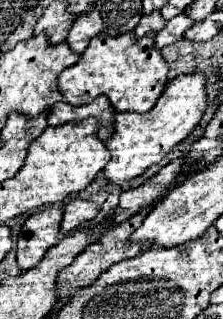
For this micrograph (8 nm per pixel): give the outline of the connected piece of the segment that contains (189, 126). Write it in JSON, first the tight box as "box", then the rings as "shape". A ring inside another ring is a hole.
{"box":[102,70,206,184],"shape":[[[200,70],[172,80],[150,112],[146,114],[118,112],[114,134],[106,142],[112,160],[102,170],[104,176],[110,182],[120,184],[144,174],[146,168],[158,164],[178,142],[182,142],[198,126],[204,112],[206,112],[206,74]]]}

